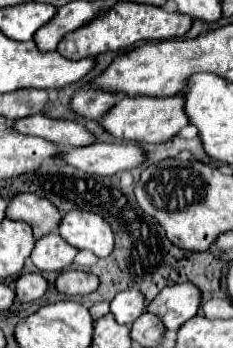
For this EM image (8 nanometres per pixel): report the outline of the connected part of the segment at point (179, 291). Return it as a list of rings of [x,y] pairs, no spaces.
[[[194,284],[166,286],[150,304],[148,312],[158,316],[170,332],[178,332],[184,322],[194,318],[200,310],[202,292]]]

